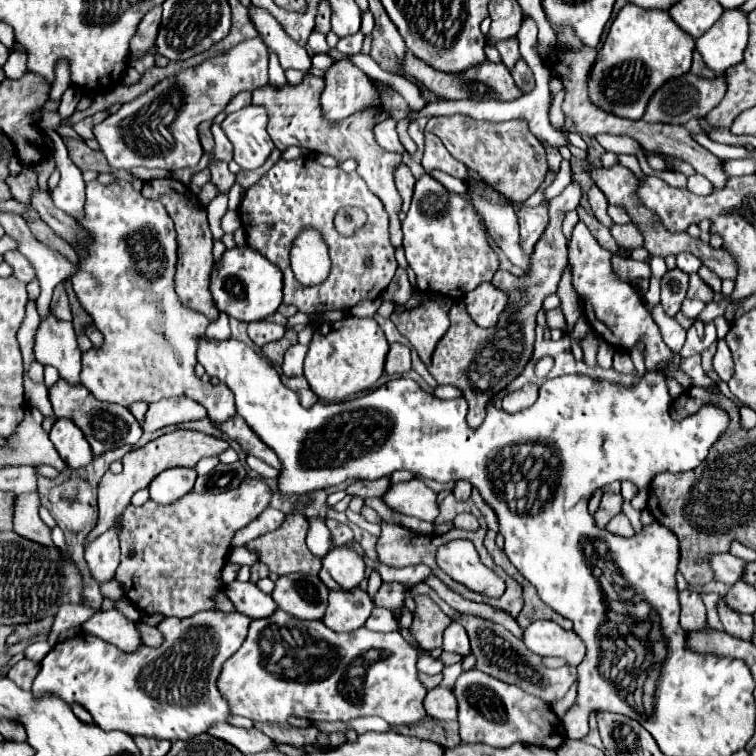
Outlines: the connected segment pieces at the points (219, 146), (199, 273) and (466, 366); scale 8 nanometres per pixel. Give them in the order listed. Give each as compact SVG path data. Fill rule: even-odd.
M213 124L211 126L211 132L213 132L213 138L215 138L215 150L213 150L213 156L217 160L223 160L223 162L229 162L233 158L233 146L231 142L227 140L225 132L221 130L219 124Z
M165 178L165 180L151 180L143 184L141 194L145 198L153 198L153 200L161 200L165 210L169 212L169 216L175 222L175 230L177 230L177 274L175 274L175 292L179 296L179 300L205 314L209 318L209 322L215 322L219 318L219 310L213 306L213 298L209 294L209 274L213 268L213 236L209 230L209 222L207 222L207 212L205 206L197 202L195 194L189 190L189 186L185 186L179 180L173 178Z
M571 182L559 196L549 200L549 226L541 234L539 242L535 244L535 252L529 262L529 270L525 276L515 276L511 272L499 270L493 278L493 286L507 292L507 308L501 312L499 320L491 328L481 328L473 322L473 318L467 314L465 304L453 302L449 310L451 326L445 332L445 336L439 340L431 364L427 366L433 378L439 384L451 384L463 390L463 396L469 402L469 418L467 424L477 428L485 418L485 404L491 400L491 396L499 390L503 390L515 376L521 374L523 366L529 362L533 352L533 340L535 340L535 316L543 306L543 300L549 294L555 294L559 288L559 280L567 268L565 262L565 246L567 238L561 232L561 220L563 214L569 210L575 210L581 202L581 184ZM473 392L487 392L489 396L475 396Z

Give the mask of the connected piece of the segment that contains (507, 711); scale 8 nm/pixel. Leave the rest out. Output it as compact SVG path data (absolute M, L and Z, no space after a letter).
M467 670L455 680L451 688L459 702L459 724L463 742L481 742L497 748L507 748L515 742L557 748L563 736L563 724L553 714L551 706L525 694L519 686L505 684L481 670Z

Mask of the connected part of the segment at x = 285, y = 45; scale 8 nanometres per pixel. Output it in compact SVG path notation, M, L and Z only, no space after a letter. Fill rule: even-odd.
M247 6L249 10L249 18L253 20L253 26L257 28L259 36L263 38L263 42L279 56L281 68L289 70L301 70L301 72L309 72L311 70L311 56L305 48L297 46L297 42L293 42L289 38L289 34L281 28L281 24L273 18L273 14L269 10L263 10L259 6Z

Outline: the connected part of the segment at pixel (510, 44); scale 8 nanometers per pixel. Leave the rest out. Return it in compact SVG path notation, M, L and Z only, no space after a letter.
M517 38L501 40L501 42L495 44L495 48L499 50L499 54L501 54L501 58L503 58L503 64L511 70L513 64L517 62L517 58L519 58L519 42L517 42Z

